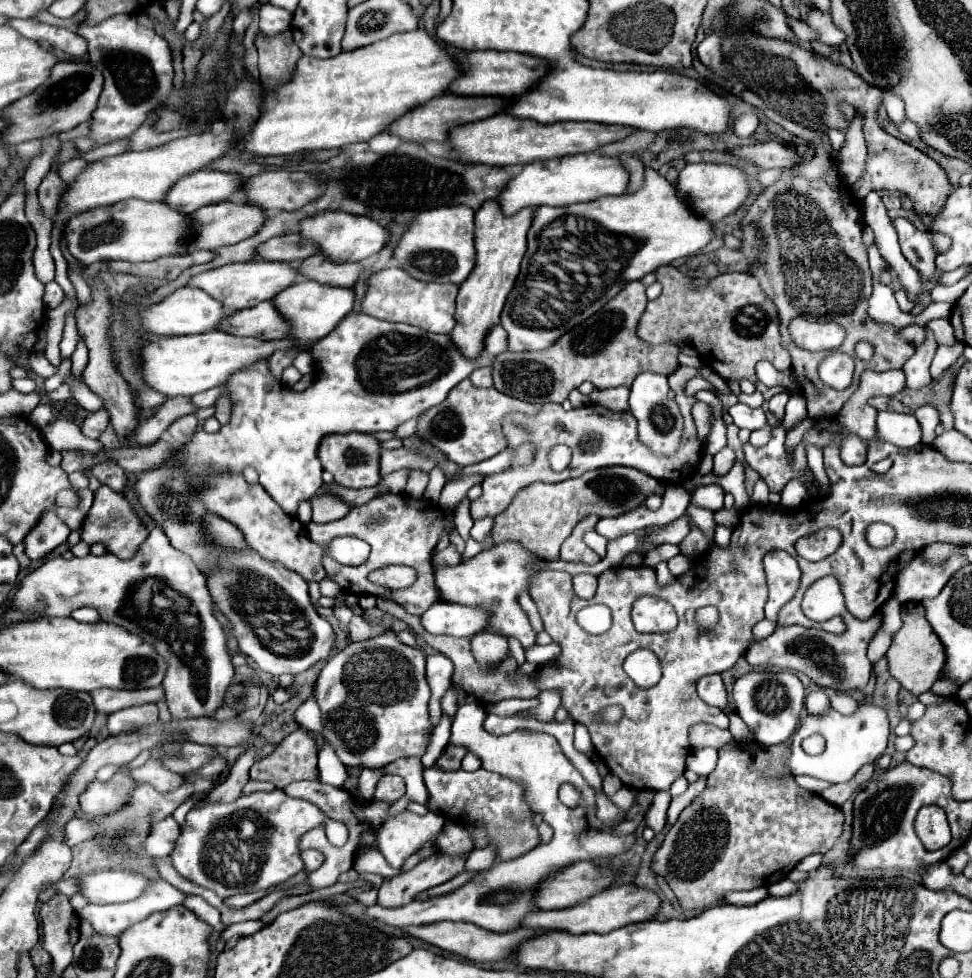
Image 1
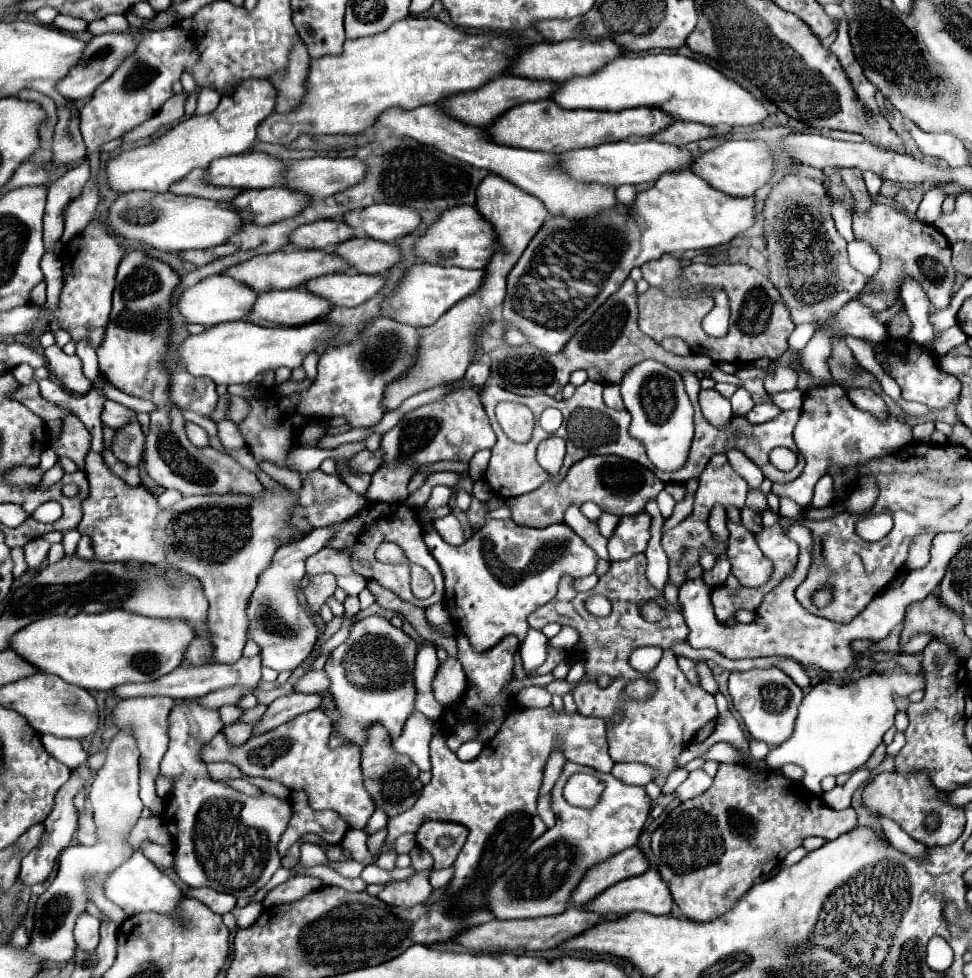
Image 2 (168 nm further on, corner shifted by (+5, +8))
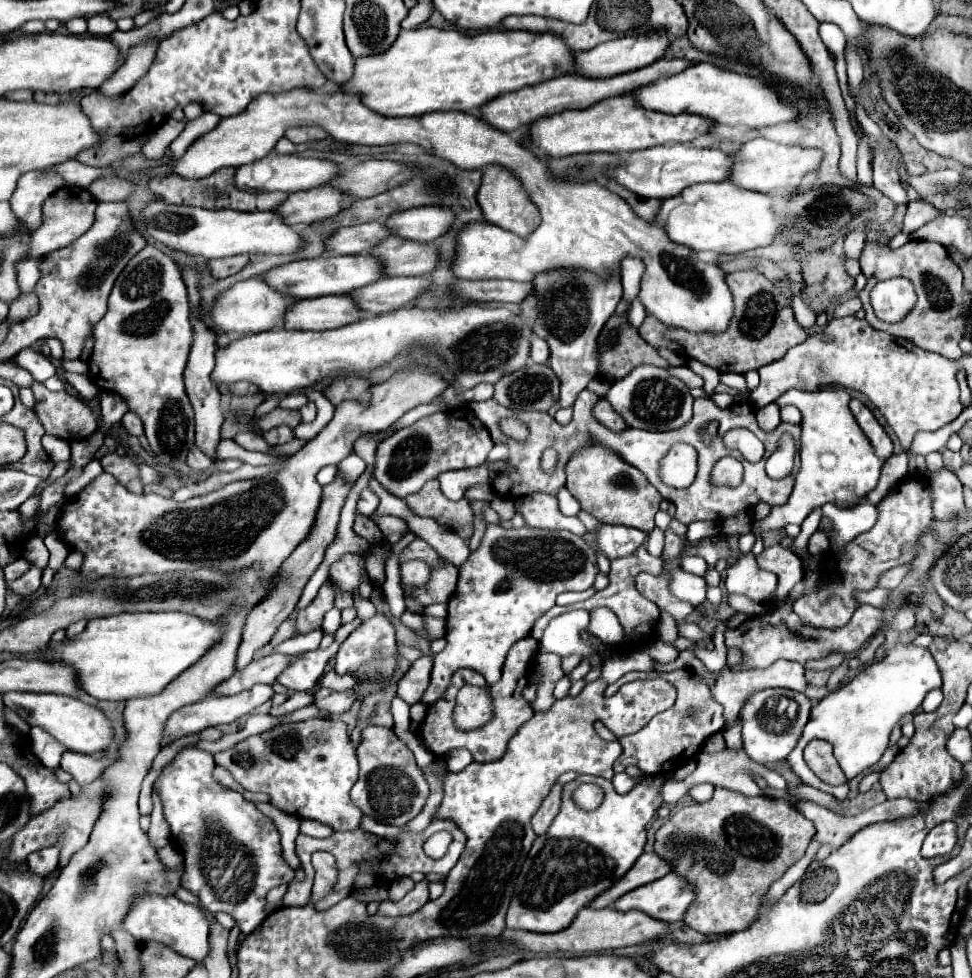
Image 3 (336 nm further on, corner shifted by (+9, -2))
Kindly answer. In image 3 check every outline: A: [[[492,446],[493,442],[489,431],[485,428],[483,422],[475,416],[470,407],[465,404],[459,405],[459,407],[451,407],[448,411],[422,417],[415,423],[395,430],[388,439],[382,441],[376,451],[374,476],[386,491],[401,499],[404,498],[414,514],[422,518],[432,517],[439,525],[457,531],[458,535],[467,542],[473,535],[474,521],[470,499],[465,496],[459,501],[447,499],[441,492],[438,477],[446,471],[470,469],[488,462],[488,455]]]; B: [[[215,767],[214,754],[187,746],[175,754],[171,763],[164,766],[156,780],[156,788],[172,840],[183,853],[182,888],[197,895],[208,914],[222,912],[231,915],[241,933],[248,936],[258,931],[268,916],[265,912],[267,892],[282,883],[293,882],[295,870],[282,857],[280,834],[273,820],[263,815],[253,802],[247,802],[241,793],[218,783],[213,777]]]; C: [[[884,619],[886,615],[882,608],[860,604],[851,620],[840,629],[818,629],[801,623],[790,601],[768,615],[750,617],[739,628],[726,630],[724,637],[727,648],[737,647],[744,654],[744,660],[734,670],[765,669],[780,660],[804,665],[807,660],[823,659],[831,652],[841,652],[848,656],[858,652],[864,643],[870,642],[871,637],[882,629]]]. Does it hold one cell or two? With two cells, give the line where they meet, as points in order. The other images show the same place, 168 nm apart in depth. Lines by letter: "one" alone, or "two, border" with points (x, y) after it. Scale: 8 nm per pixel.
A: two, border (437, 479), (428, 480), (418, 490), (403, 497)
B: one
C: one

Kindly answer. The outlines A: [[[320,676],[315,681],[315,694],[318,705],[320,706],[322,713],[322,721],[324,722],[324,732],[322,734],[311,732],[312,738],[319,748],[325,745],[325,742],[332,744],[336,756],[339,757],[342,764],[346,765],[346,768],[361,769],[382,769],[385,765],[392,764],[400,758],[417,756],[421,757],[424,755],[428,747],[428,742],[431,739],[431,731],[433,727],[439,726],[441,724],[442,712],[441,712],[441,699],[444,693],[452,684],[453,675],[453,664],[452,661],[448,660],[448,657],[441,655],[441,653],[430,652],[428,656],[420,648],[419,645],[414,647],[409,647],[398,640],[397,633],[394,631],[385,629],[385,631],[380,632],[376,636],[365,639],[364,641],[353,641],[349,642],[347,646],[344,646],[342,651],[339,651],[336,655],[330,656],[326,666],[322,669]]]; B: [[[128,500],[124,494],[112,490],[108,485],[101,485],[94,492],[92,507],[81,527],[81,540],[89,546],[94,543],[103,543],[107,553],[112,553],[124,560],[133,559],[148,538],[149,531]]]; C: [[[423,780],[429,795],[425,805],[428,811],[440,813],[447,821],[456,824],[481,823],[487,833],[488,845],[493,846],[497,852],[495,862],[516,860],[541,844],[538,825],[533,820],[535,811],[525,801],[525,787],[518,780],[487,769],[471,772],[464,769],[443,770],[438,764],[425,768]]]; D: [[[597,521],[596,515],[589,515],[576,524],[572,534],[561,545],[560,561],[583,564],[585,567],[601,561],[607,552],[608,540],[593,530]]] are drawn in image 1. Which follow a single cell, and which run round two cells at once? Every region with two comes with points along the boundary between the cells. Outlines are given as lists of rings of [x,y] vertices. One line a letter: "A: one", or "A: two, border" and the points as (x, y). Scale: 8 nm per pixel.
A: two, border (426, 656), (424, 675), (430, 691), (427, 705), (428, 721), (433, 726)
B: one
C: one
D: two, border (592, 530), (587, 530), (582, 535), (582, 540), (600, 558)

